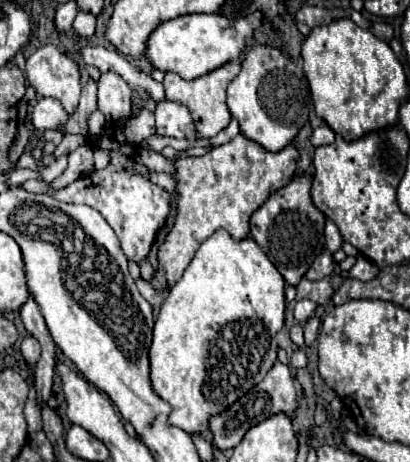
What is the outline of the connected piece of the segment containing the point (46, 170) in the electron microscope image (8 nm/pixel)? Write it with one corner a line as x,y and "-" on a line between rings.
61,155
61,157
57,157
51,165
45,165
45,167
39,167
37,169
37,173
41,175
41,179
43,181
55,181
63,171
67,169
67,155

